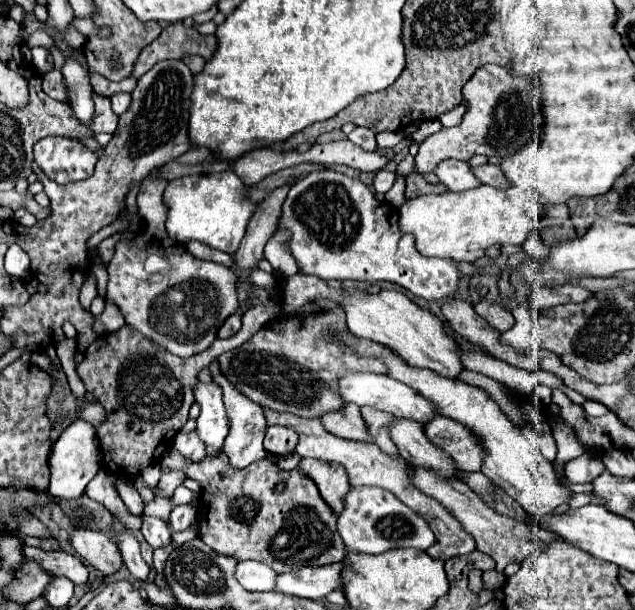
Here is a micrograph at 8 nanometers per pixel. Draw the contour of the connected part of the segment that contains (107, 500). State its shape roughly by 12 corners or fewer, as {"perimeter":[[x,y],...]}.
{"perimeter":[[103,469],[85,495],[101,503],[129,529],[141,529],[141,517],[129,513],[115,489],[115,477]]}

